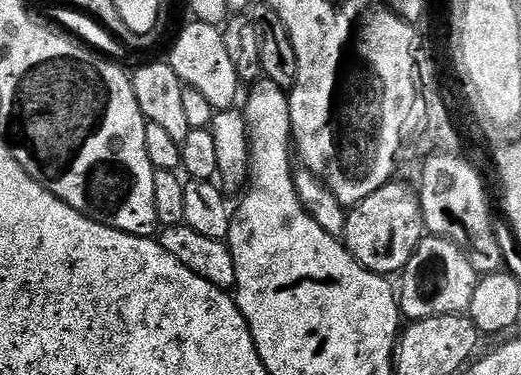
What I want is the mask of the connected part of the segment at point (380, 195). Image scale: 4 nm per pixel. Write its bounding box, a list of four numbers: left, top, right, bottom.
[341,180,425,276]

